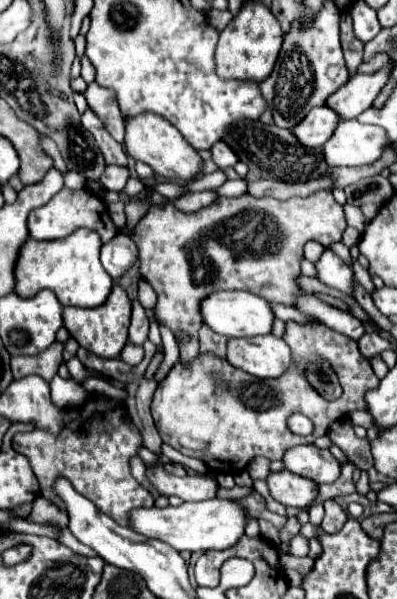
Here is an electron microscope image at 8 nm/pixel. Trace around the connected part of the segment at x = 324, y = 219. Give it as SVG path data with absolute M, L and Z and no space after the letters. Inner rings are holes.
M321 190L307 198L289 198L285 202L275 198L255 198L245 194L241 198L217 198L211 206L205 206L199 212L191 212L191 214L179 210L173 202L151 206L149 212L135 226L131 238L139 250L139 272L157 292L155 316L173 332L181 330L189 334L189 342L181 344L181 356L179 356L183 364L189 364L189 360L193 360L199 354L197 330L201 328L201 316L199 316L201 298L209 296L215 290L247 290L269 302L291 306L297 294L301 294L301 290L295 284L295 278L299 276L299 260L305 242L307 240L317 240L319 244L339 242L345 226L347 224L345 224L343 206L335 202L331 190ZM193 246L203 248L203 256L211 262L215 270L215 276L209 282L199 284L193 278L195 276L193 258L191 258Z

